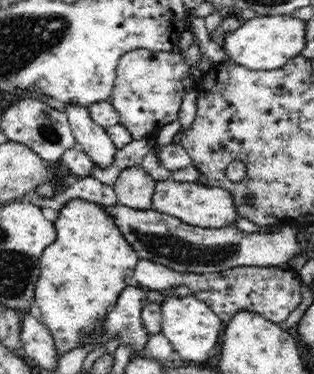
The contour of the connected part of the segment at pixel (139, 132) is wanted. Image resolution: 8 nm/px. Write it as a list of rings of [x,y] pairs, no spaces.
[[[145,48],[126,52],[116,66],[114,89],[109,98],[118,113],[120,125],[129,129],[133,139],[153,136],[165,124],[178,120],[182,101],[187,92],[183,79],[189,66],[178,51],[150,51]]]

